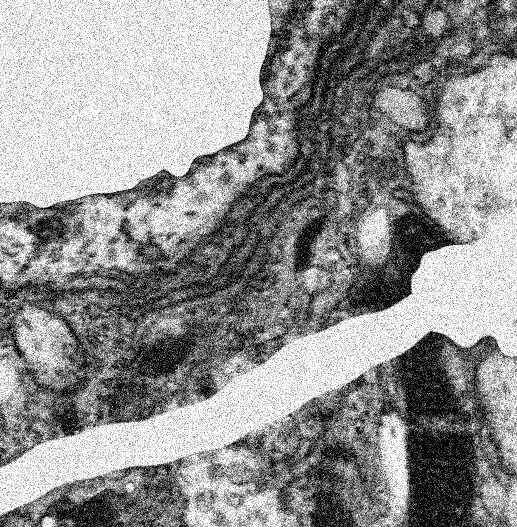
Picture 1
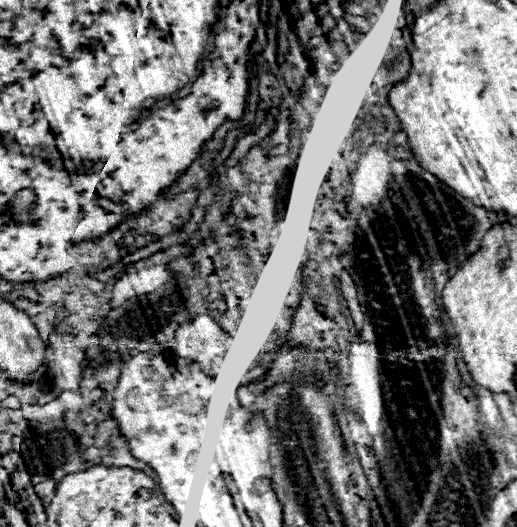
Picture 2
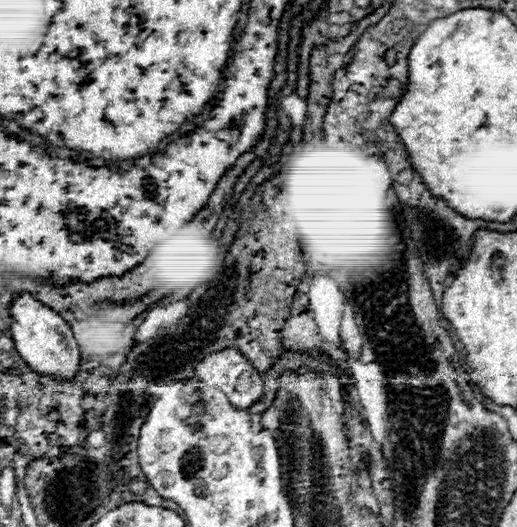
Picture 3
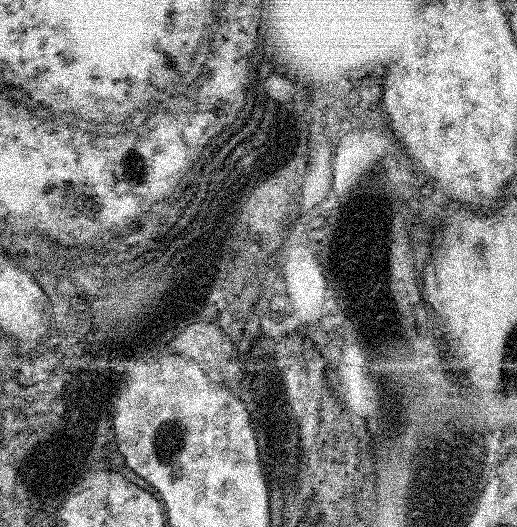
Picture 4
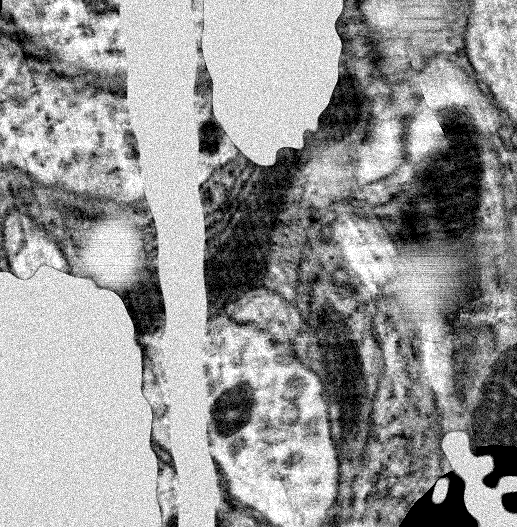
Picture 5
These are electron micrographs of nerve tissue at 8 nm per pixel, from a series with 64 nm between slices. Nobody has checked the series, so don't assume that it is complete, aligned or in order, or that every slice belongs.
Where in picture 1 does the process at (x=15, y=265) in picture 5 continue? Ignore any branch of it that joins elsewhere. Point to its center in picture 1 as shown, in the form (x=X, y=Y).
(x=48, y=345)

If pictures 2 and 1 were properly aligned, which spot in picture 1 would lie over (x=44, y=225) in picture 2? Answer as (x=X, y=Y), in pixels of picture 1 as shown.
(x=87, y=237)

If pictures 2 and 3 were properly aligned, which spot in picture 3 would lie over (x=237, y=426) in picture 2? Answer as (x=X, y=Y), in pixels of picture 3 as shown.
(x=249, y=458)

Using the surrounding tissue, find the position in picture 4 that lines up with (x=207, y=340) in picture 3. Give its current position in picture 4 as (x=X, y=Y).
(x=187, y=320)

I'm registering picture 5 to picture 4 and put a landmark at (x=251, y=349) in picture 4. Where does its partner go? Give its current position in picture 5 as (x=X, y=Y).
(x=321, y=322)

